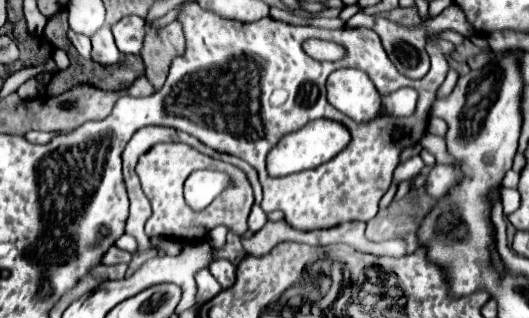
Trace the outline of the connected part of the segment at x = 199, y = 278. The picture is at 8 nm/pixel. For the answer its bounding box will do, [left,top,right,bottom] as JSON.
[196,270,222,302]

